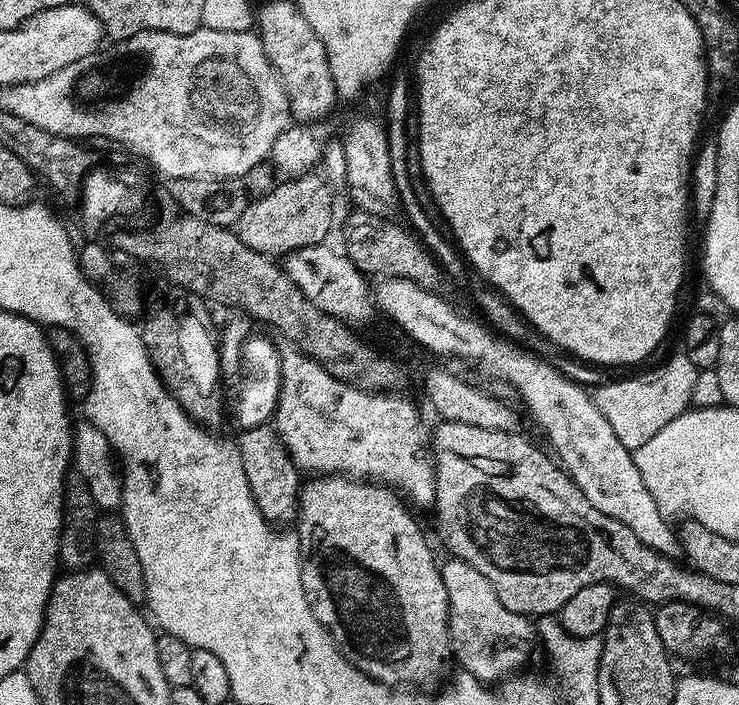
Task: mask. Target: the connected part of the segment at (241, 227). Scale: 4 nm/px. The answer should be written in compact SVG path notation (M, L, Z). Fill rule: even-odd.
M319 174L284 178L266 195L246 206L234 231L250 250L273 258L283 257L295 248L323 244L332 228L332 199L333 191Z

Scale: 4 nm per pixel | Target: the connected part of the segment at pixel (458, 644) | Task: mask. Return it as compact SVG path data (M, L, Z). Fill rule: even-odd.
M448 558L448 561L440 564L440 573L442 582L446 582L448 629L452 639L452 654L455 663L460 663L459 667L463 671L474 674L474 678L478 678L483 684L489 686L495 686L501 680L519 673L523 669L520 667L527 662L532 647L537 647L537 625L527 616L514 614L514 610L506 610L506 606L502 606L502 601L498 598L498 594L494 594L494 586L490 586L490 582L486 582L486 578L482 578L482 574L478 574L478 570L474 570L474 566L455 558Z

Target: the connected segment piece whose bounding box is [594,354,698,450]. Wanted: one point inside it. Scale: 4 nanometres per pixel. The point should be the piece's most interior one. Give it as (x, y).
(637, 408)

